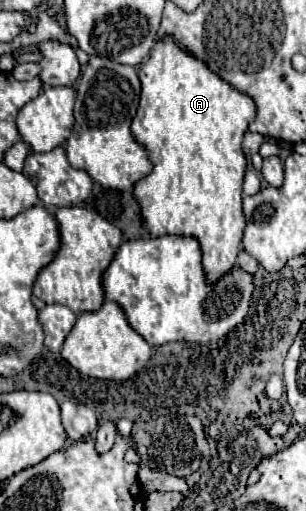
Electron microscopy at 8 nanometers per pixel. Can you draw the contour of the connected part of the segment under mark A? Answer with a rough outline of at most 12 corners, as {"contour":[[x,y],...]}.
{"contour":[[171,35],[139,65],[131,133],[151,237],[237,261],[253,99]]}

